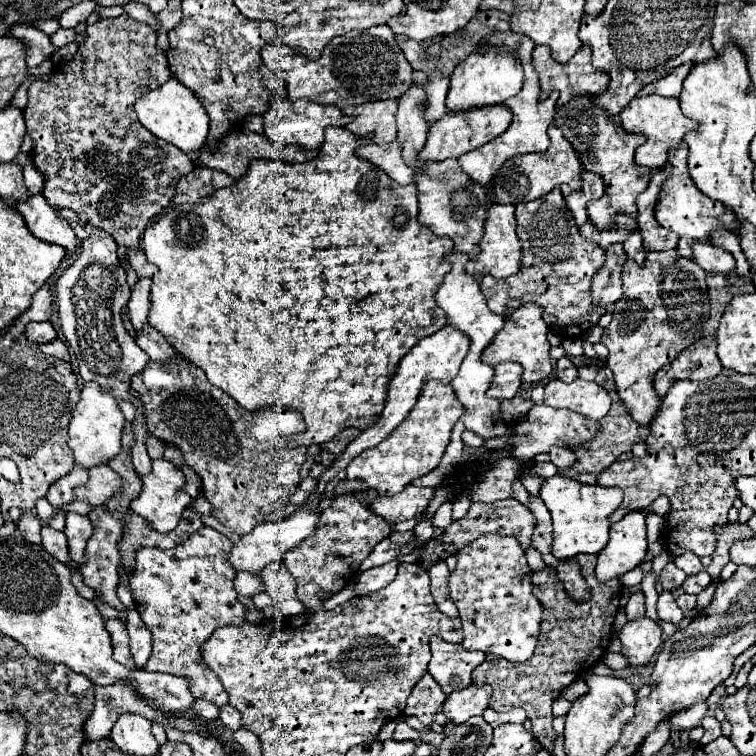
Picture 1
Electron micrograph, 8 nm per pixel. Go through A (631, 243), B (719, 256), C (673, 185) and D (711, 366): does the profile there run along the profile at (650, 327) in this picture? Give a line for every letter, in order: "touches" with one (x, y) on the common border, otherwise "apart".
A: touches (636, 261)
B: touches (700, 266)
C: touches (683, 257)
D: touches (670, 363)

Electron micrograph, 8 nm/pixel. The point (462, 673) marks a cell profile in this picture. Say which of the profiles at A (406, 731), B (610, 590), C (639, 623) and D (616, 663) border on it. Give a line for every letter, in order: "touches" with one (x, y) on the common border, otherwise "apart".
A: apart
B: touches (476, 666)
C: apart
D: apart

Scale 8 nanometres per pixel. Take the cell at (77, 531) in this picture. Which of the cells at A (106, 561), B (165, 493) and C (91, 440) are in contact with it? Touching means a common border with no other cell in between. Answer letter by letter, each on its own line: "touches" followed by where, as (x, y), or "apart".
A: touches (88, 540)
B: apart
C: apart

